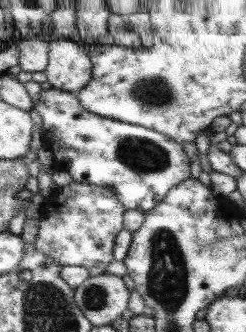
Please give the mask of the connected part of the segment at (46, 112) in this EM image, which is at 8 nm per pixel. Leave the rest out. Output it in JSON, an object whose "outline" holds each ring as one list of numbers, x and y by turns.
{"outline":[[54,88,41,90,37,104,33,109,35,109,37,115,41,117,40,129,43,134,42,139,45,143,49,143,49,150,47,150,47,152,53,160,53,170,67,171,73,182,96,185,111,190,115,194,117,201,120,201,121,205,124,206,124,209,136,209,141,212,149,211,150,209,155,208,156,205,164,199,171,188,175,188,177,184,180,184,183,180,189,178,189,157,183,153,181,145,177,145,176,141,169,139,165,134,157,133,156,130,145,129,144,126,131,125,129,122,117,121,113,118,101,117,97,114,91,113,80,104,80,101,77,101,75,92,67,93,65,90]]}

